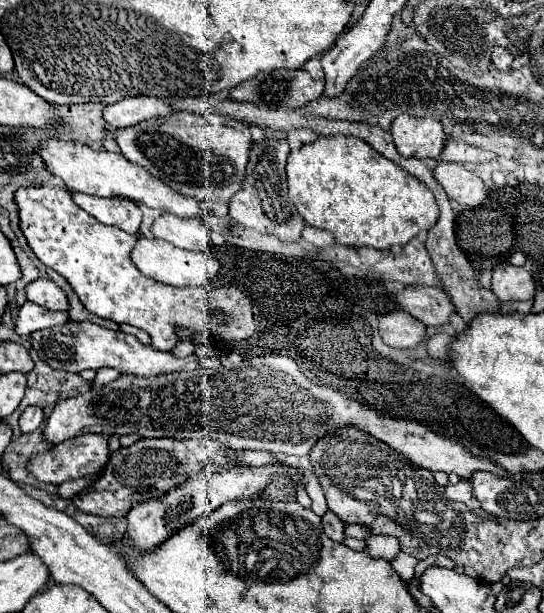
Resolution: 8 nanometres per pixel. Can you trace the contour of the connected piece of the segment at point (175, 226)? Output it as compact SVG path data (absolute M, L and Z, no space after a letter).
M164 213L154 221L152 233L156 239L164 239L188 251L208 251L212 243L210 229L196 217L176 217L172 213Z

